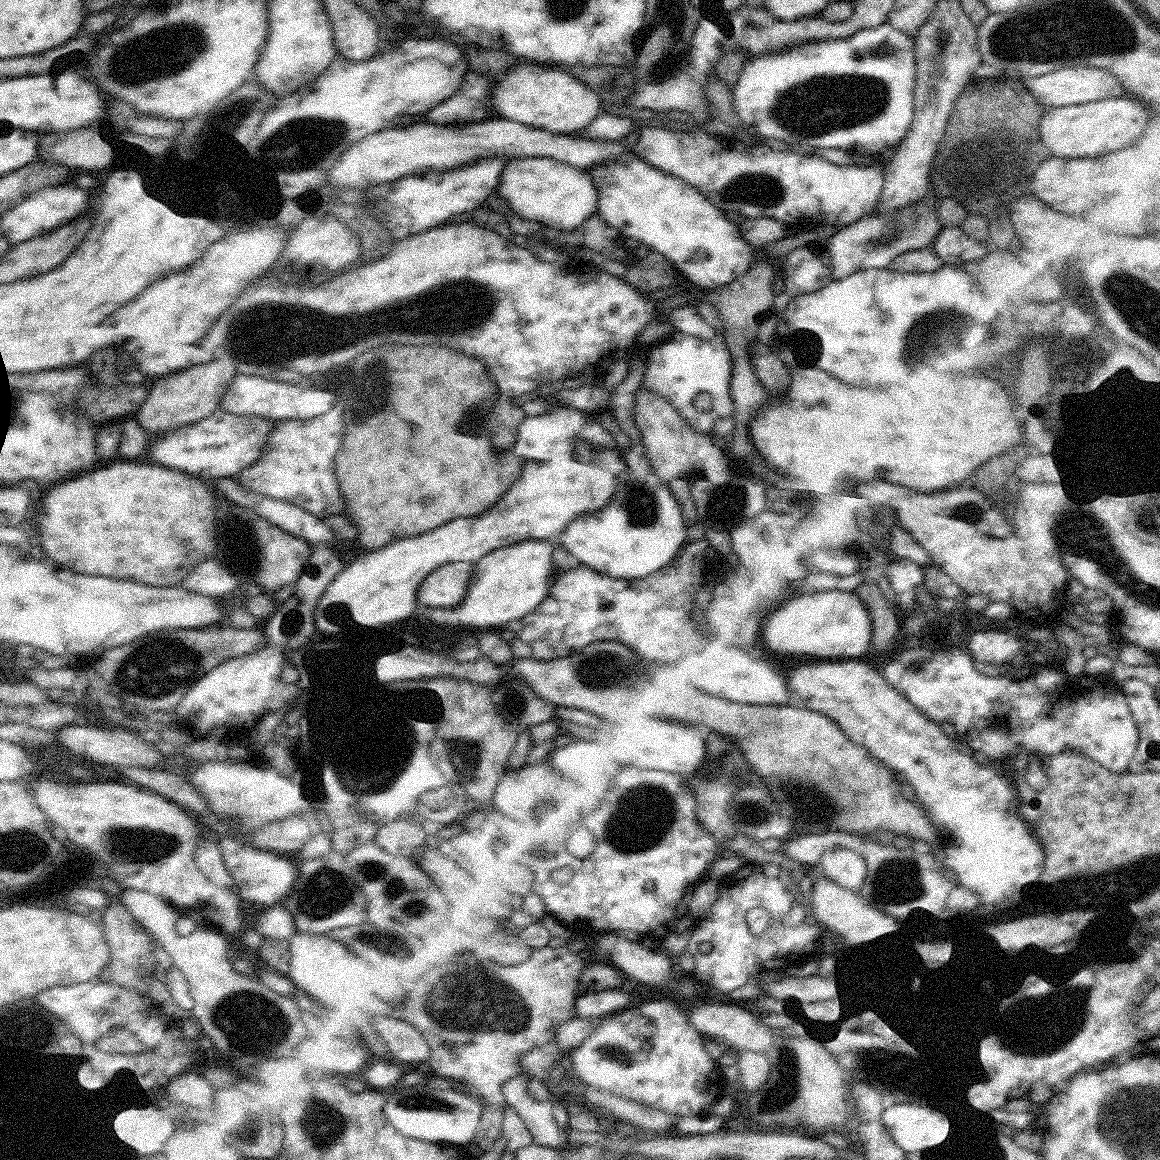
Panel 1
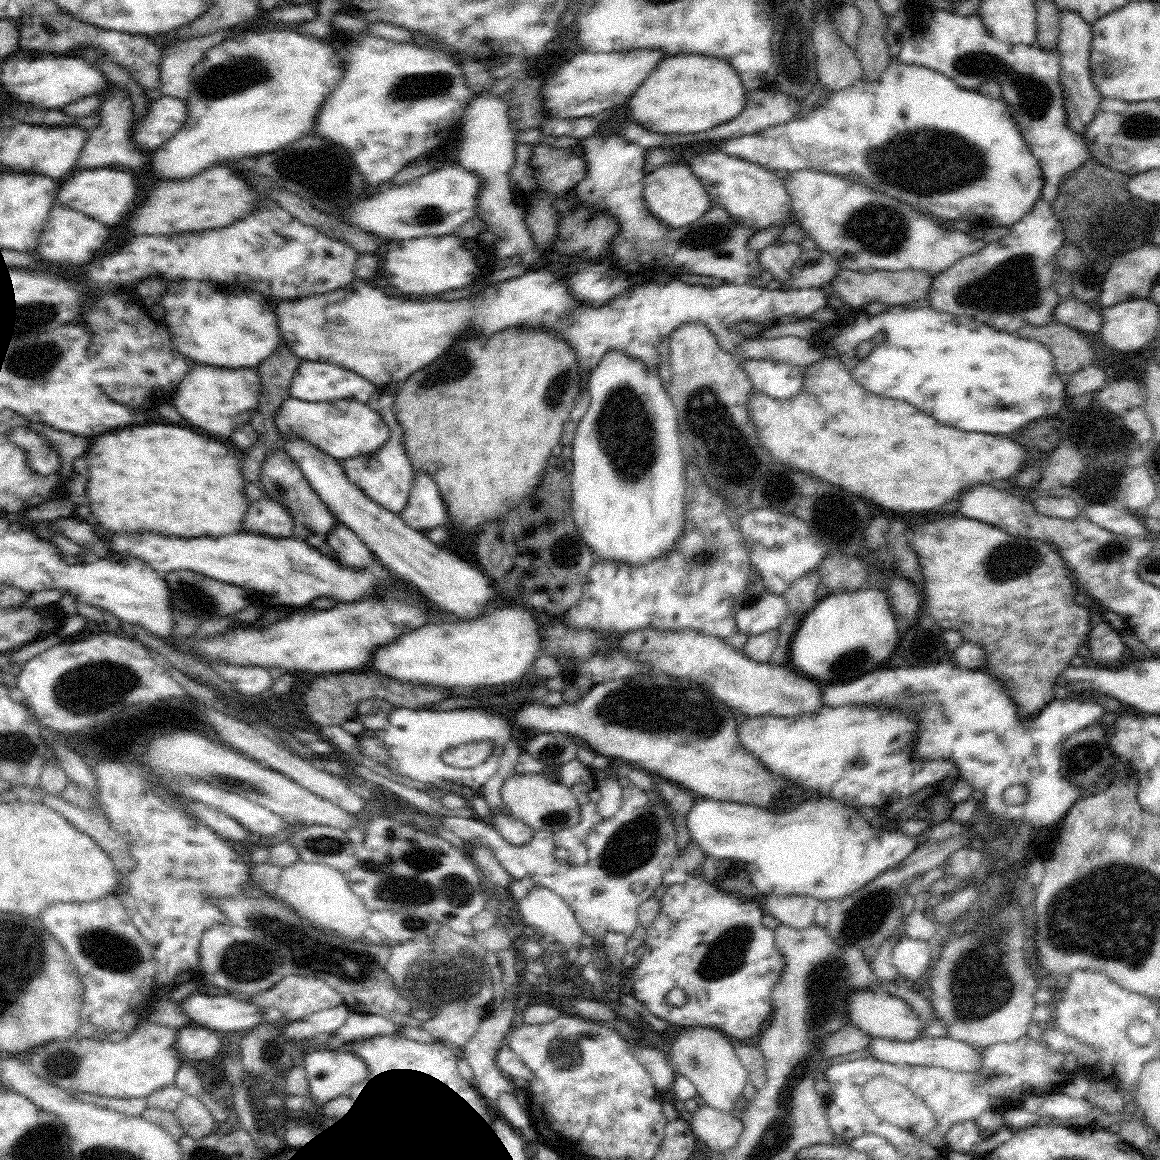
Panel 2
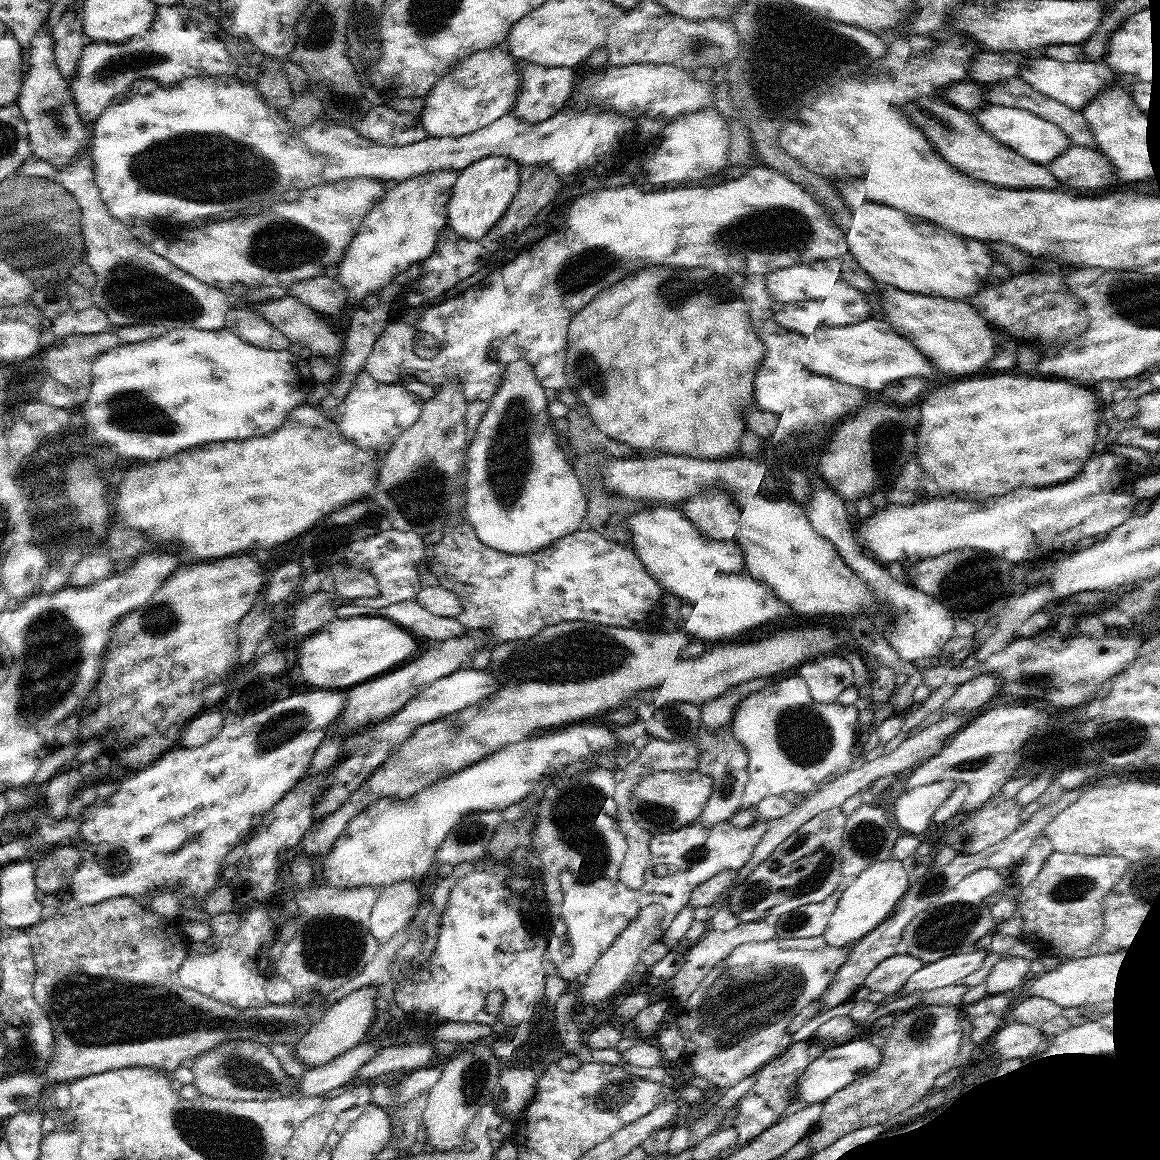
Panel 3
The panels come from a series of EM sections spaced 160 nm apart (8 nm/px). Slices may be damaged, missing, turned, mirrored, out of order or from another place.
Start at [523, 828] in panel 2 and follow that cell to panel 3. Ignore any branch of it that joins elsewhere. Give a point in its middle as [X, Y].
[718, 754]

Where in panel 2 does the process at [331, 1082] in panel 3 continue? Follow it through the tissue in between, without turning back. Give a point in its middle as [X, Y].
[926, 1052]

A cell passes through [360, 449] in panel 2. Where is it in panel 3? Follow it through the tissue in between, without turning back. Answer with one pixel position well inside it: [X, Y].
[868, 356]

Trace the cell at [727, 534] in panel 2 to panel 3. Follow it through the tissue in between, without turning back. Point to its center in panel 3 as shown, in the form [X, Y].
[506, 595]

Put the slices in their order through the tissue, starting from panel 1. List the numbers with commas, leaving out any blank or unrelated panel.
1, 3, 2

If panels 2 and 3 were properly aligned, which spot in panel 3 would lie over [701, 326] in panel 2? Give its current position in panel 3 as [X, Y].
[449, 348]

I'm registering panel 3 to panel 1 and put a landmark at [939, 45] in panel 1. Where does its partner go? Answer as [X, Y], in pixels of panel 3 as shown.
[60, 135]

